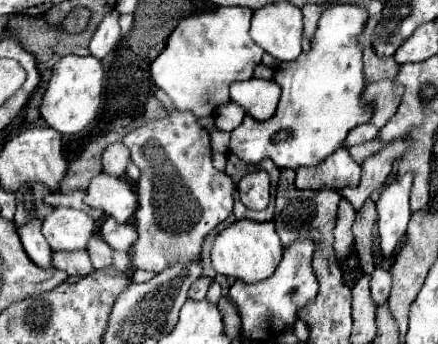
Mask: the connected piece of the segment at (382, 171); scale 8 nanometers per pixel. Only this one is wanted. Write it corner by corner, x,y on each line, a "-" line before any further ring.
397,139
395,143
385,145
379,153
371,155
371,159
365,159
361,165
363,173
361,173
359,185
357,187
345,187
341,191
341,195
347,197
355,209
359,209
365,203
365,199
369,199
369,195
385,183
385,179
393,171
395,159
405,153
407,143
409,143
407,139

